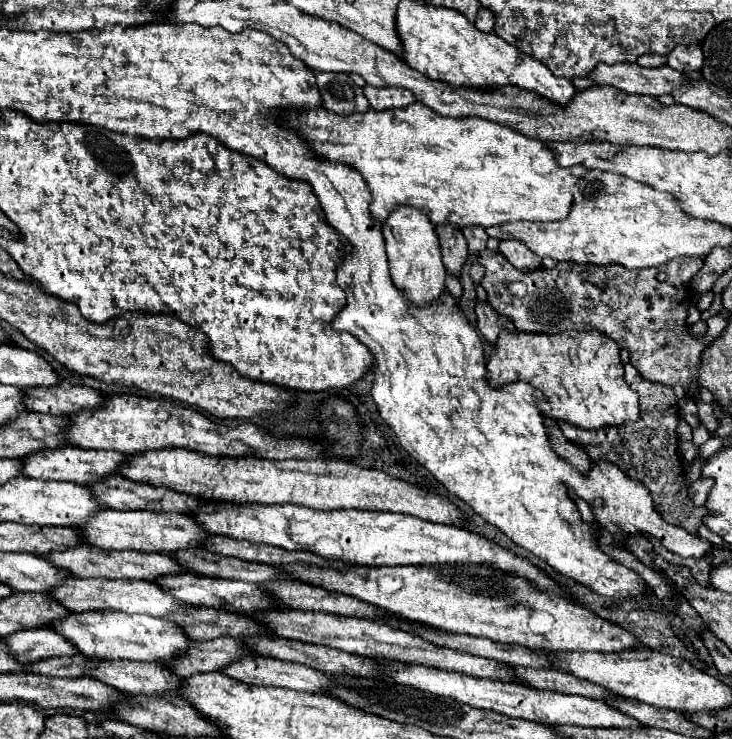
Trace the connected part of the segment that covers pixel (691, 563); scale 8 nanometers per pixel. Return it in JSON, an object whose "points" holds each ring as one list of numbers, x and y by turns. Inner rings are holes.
{"points":[[658,548,658,554,660,556,664,556,664,560,668,560,670,564,678,564,678,566,688,566,690,570,692,570,692,574,694,574,694,578,702,584,702,586,706,586,708,582,710,582,710,562,712,562,713,554,708,554,700,560,696,560,696,558,682,558,682,556,678,556,678,554,674,554,674,552,668,552,666,548]]}

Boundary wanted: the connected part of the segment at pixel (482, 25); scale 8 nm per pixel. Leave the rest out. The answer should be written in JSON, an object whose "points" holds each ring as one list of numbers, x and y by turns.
{"points":[[480,8,480,10,478,10,478,18,476,18,476,28,478,28,478,30,482,30,482,32,492,32,494,22,496,22,496,18,494,18,494,14,492,14,488,8]]}

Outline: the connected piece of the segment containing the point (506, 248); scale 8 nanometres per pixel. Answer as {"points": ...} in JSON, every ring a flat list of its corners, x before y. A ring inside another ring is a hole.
{"points":[[504,240,500,242,500,252,518,268,524,272,532,272,538,270,542,266,542,258,532,254,528,250,528,246,524,246,524,242,520,240]]}

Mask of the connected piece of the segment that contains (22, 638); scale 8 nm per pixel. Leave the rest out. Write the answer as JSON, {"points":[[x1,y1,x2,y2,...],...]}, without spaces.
{"points":[[48,628,22,630,12,636,6,636,4,642,8,642,12,654,16,654,16,658,22,662,34,662,48,656,76,654,76,646,72,646,72,642,60,638,60,634,52,634,52,630]]}

